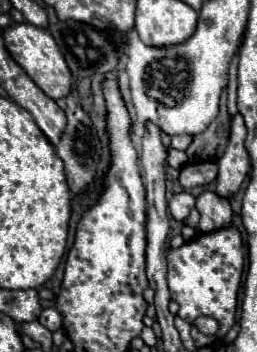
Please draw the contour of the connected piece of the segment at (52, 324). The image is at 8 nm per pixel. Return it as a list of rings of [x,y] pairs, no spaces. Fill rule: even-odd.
[[[47,307],[47,309],[43,309],[43,313],[39,317],[39,323],[45,325],[49,331],[57,331],[63,325],[63,317],[55,307]]]

